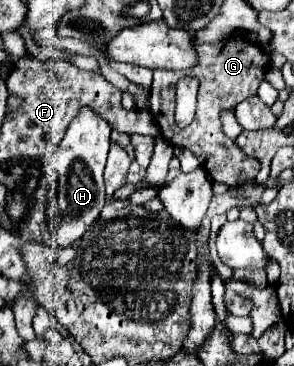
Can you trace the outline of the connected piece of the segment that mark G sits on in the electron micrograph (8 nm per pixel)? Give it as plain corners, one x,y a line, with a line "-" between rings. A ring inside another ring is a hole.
230,37
218,43
200,43
196,47
200,63
194,69
186,71
168,71
168,69
158,69
154,71
154,83
150,89
150,113
156,119
162,137
172,143
174,147
186,147
190,149
206,173
210,173
212,181
226,183
234,191
236,187
248,183
256,175
256,163
252,157
242,153
242,149
224,135
222,123
220,123
220,113
224,109
236,107
240,101
248,99
250,95
256,93
258,83
264,79
264,69
268,67
270,59
268,55
254,43
250,43
246,37
-
183,75
196,77
200,81
200,91
198,91
198,109
196,117
188,127
178,127
174,121
175,108
175,84
-
242,171
242,179
240,179

